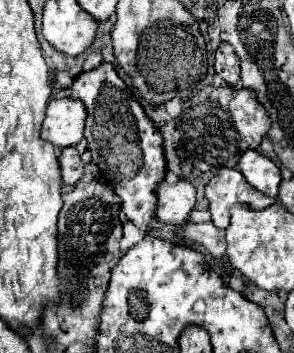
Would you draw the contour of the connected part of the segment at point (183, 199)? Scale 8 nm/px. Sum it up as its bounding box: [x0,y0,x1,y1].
[156,180,196,226]

